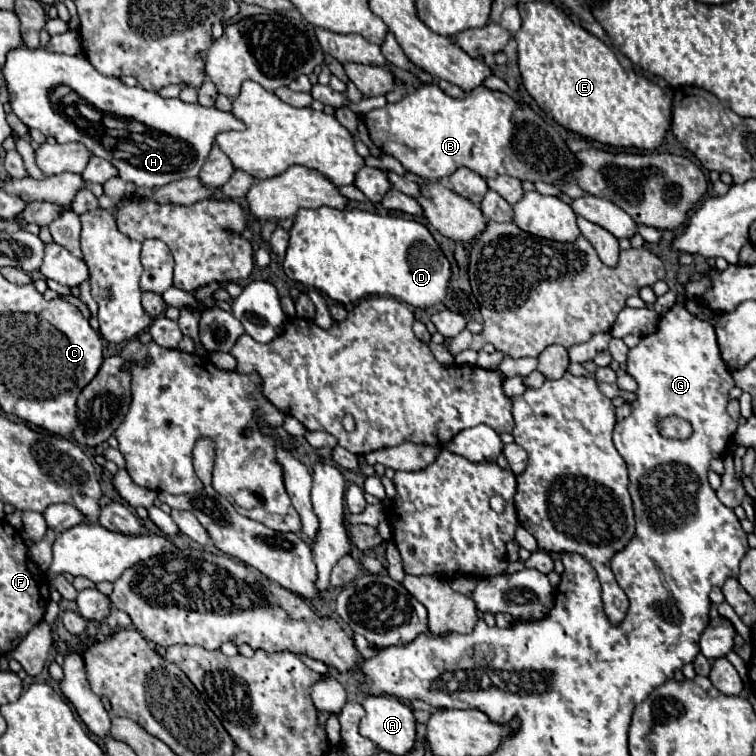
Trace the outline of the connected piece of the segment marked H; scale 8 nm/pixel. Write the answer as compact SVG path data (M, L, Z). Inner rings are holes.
M20 47L8 53L2 73L8 83L12 111L22 123L26 123L30 129L42 131L46 137L54 137L58 143L70 143L70 141L84 143L92 151L92 155L110 161L120 171L118 175L124 181L134 183L136 187L164 187L178 179L198 177L216 141L216 135L224 131L232 131L232 129L238 129L238 131L246 129L246 125L228 111L220 111L216 107L202 107L198 103L188 105L188 103L182 103L180 99L164 99L142 87L126 87L120 83L120 79L98 73L90 65L90 61L82 55L70 57L70 55L58 55L58 53L46 51L42 47L40 49ZM56 85L68 85L80 97L80 105L52 103L50 91Z

